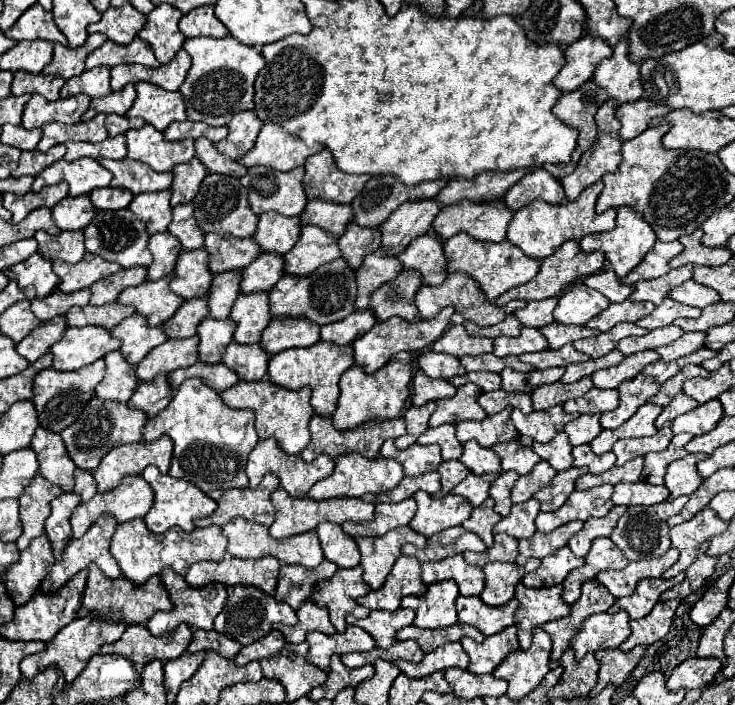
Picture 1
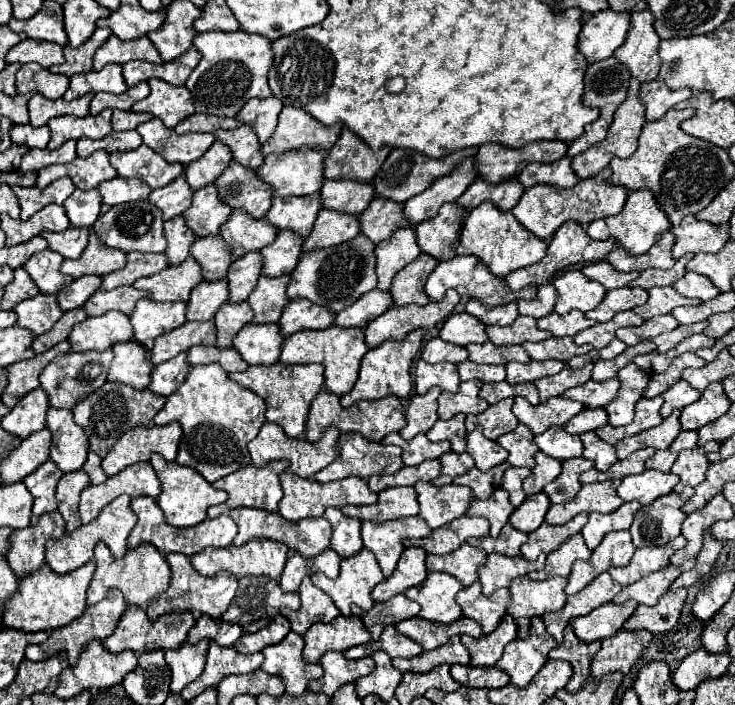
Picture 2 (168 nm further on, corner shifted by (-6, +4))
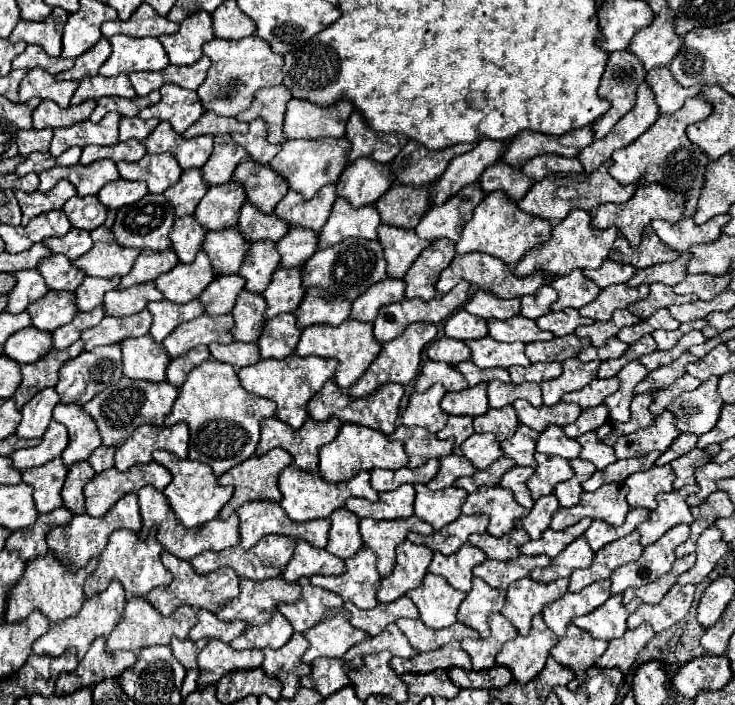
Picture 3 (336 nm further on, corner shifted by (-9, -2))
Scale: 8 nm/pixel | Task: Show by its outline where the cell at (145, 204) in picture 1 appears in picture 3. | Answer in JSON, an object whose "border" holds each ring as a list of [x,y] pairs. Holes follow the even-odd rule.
{"border":[[[194,168],[194,170],[184,170],[182,176],[180,176],[180,180],[174,186],[170,186],[164,192],[164,196],[174,206],[176,216],[182,218],[182,216],[194,214],[198,202],[206,194],[206,190],[208,190],[208,186],[202,180],[202,170]]]}

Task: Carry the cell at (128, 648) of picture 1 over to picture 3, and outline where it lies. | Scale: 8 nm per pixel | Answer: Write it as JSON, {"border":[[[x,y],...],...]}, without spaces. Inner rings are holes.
{"border":[[[132,596],[126,602],[122,622],[118,622],[118,628],[114,628],[114,632],[110,632],[110,636],[108,636],[106,650],[108,652],[114,652],[114,650],[142,650],[146,646],[170,644],[172,636],[176,636],[180,640],[186,640],[188,632],[194,624],[196,624],[196,612],[186,604],[178,606],[170,616],[162,616],[160,612],[156,612],[156,608],[146,598]]]}

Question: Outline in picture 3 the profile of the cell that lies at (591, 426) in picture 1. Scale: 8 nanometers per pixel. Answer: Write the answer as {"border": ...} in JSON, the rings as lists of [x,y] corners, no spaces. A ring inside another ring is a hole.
{"border":[[[600,404],[600,406],[594,406],[594,408],[582,410],[582,414],[578,416],[578,420],[574,424],[564,426],[564,434],[568,438],[578,438],[580,434],[598,430],[606,420],[608,420],[608,408],[606,408],[606,404]]]}

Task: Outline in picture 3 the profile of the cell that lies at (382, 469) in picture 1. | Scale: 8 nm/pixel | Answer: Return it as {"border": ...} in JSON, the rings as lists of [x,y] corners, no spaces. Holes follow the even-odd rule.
{"border":[[[344,422],[338,436],[320,448],[320,474],[330,482],[350,480],[360,470],[372,470],[372,468],[398,470],[406,466],[406,462],[408,462],[408,456],[400,440],[394,442],[384,432],[378,432],[374,428],[366,428],[360,424],[350,424],[350,422]]]}

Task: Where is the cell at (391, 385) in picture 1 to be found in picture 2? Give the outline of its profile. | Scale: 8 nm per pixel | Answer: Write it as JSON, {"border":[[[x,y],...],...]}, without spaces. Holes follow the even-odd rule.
{"border":[[[415,330],[413,334],[409,334],[403,342],[385,342],[379,348],[369,350],[363,360],[361,360],[361,370],[359,370],[359,378],[353,386],[353,390],[345,396],[341,396],[341,406],[349,408],[361,400],[379,400],[379,398],[387,398],[387,396],[397,396],[397,398],[407,398],[413,384],[411,384],[411,364],[417,356],[417,352],[421,350],[423,344],[423,332]]]}

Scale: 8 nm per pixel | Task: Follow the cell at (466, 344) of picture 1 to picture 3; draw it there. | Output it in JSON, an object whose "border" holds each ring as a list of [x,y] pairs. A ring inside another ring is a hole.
{"border":[[[460,308],[446,320],[444,332],[448,338],[456,338],[456,340],[484,338],[484,336],[488,336],[488,326],[486,326],[486,320],[472,316],[464,308]]]}

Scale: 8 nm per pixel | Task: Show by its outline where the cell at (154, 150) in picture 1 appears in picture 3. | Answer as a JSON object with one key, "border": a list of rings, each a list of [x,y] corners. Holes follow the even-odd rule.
{"border":[[[160,122],[150,138],[144,140],[144,146],[150,154],[160,154],[164,148],[164,152],[172,154],[178,160],[182,170],[188,170],[202,168],[206,164],[212,154],[212,140],[214,136],[196,136],[186,140],[172,130],[170,122]]]}

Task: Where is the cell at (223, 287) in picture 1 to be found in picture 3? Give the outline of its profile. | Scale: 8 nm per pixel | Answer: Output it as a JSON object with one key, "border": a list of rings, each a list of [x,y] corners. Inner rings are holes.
{"border":[[[272,240],[254,242],[240,268],[240,276],[246,280],[246,290],[264,292],[278,266],[280,254],[276,250],[276,242]]]}

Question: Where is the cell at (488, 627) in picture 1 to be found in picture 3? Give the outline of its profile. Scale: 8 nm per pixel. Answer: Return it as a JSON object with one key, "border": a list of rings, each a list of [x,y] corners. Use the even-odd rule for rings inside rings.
{"border":[[[474,578],[472,590],[466,594],[464,602],[460,604],[458,622],[474,628],[476,632],[480,632],[482,638],[486,638],[490,634],[488,616],[502,610],[504,598],[506,592],[502,592],[500,588],[490,588],[484,580]]]}

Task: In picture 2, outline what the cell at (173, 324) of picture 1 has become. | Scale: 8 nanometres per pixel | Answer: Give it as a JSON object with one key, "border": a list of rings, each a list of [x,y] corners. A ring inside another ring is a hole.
{"border":[[[201,282],[193,288],[187,302],[187,320],[189,322],[207,322],[215,312],[227,302],[227,282]]]}

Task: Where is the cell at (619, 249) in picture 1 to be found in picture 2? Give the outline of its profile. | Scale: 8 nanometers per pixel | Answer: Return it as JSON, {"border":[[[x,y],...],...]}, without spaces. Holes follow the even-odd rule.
{"border":[[[635,190],[635,192],[629,192],[627,202],[625,202],[625,208],[621,210],[621,214],[591,222],[587,226],[587,234],[593,240],[613,238],[621,248],[627,250],[627,254],[639,256],[639,254],[645,254],[661,238],[661,234],[667,232],[669,228],[671,228],[671,224],[669,224],[667,216],[663,214],[663,210],[657,206],[651,190]]]}

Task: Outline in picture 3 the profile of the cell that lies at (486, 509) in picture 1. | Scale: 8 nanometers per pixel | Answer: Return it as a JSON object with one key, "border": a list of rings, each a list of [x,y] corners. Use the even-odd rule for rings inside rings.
{"border":[[[490,486],[490,488],[478,488],[478,492],[468,494],[464,506],[462,506],[462,514],[488,514],[490,516],[490,524],[488,524],[488,532],[492,536],[502,536],[506,532],[510,532],[514,528],[514,522],[522,516],[526,516],[528,508],[522,508],[516,500],[514,494],[502,486]]]}

